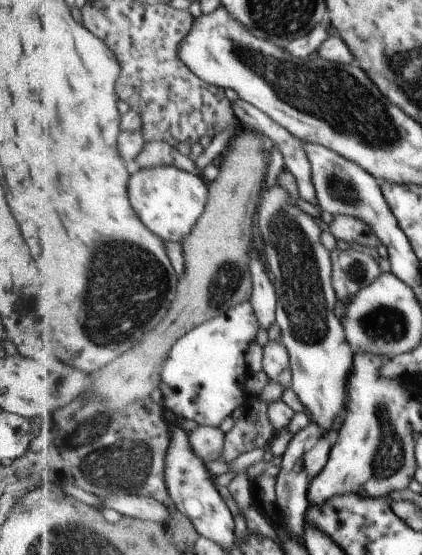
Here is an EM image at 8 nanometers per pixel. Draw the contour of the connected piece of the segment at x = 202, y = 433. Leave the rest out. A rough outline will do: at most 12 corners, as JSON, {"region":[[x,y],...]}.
{"region":[[212,426],[189,432],[189,443],[205,463],[225,450],[225,433]]}

